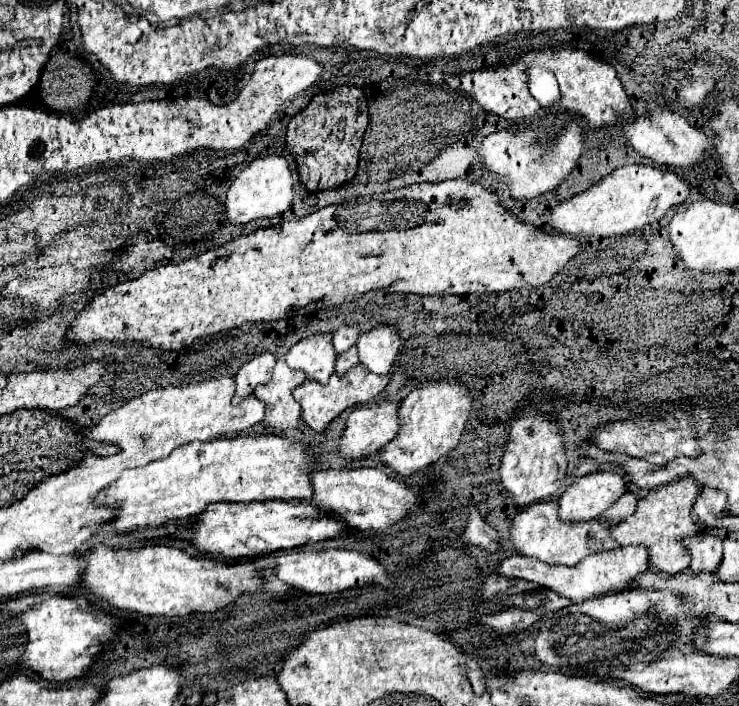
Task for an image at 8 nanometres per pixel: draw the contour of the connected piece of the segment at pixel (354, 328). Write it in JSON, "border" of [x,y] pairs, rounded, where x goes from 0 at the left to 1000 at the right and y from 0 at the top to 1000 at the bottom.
{"border":[[[463,460],[455,472],[452,472],[452,492],[455,492],[455,500],[465,500],[471,497],[476,489],[482,489],[487,477],[487,463],[484,460]]]}

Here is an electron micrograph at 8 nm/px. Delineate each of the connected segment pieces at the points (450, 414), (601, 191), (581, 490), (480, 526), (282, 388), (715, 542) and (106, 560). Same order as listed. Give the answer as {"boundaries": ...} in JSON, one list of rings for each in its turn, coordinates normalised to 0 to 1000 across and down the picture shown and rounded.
{"boundaries":[[[[590,540],[555,554],[541,576],[541,613],[517,636],[517,656],[536,664],[544,676],[574,667],[579,659],[590,656],[620,630],[639,582],[639,568],[639,551],[620,540]]],[[[847,234],[831,239],[815,256],[801,262],[785,276],[758,288],[747,296],[742,322],[760,333],[777,336],[828,336],[869,324],[877,316],[893,313],[901,299],[926,288],[934,276],[934,256],[923,254],[915,242],[882,234]]],[[[809,667],[779,678],[758,704],[758,735],[796,738],[809,735],[828,712],[847,698],[844,676]]],[[[628,715],[625,727],[633,729],[633,744],[631,744],[628,755],[622,758],[622,763],[631,766],[631,769],[655,775],[655,778],[660,778],[666,783],[674,783],[679,778],[674,772],[674,755],[663,744],[655,741],[655,735],[647,729],[644,718],[641,715]]],[[[384,506],[376,508],[371,520],[371,531],[363,542],[355,542],[346,548],[344,559],[360,571],[360,605],[384,610],[395,608],[406,599],[406,571],[395,562],[395,554],[414,540],[411,525],[392,523],[384,511]]],[[[950,755],[934,763],[936,809],[969,809],[977,797],[977,763],[963,755]]],[[[133,772],[116,786],[119,814],[114,817],[114,834],[165,865],[192,871],[290,868],[311,857],[327,840],[346,837],[355,826],[349,809],[333,797],[260,789],[246,778],[219,772],[200,772],[181,780],[149,780],[143,772]]]]}

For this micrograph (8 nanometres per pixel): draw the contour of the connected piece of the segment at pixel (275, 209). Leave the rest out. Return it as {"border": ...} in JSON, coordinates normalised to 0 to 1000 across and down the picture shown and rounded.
{"border":[[[363,220],[341,228],[309,268],[309,310],[311,316],[336,316],[344,310],[371,307],[392,296],[398,282],[398,251],[390,228],[376,220]]]}

